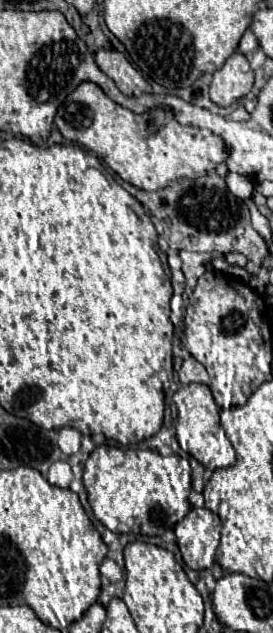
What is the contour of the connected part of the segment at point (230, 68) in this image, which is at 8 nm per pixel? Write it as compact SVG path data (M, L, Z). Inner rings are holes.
M233 53L225 65L213 73L211 81L211 101L229 107L241 97L245 97L253 87L253 71L249 61L241 53Z

